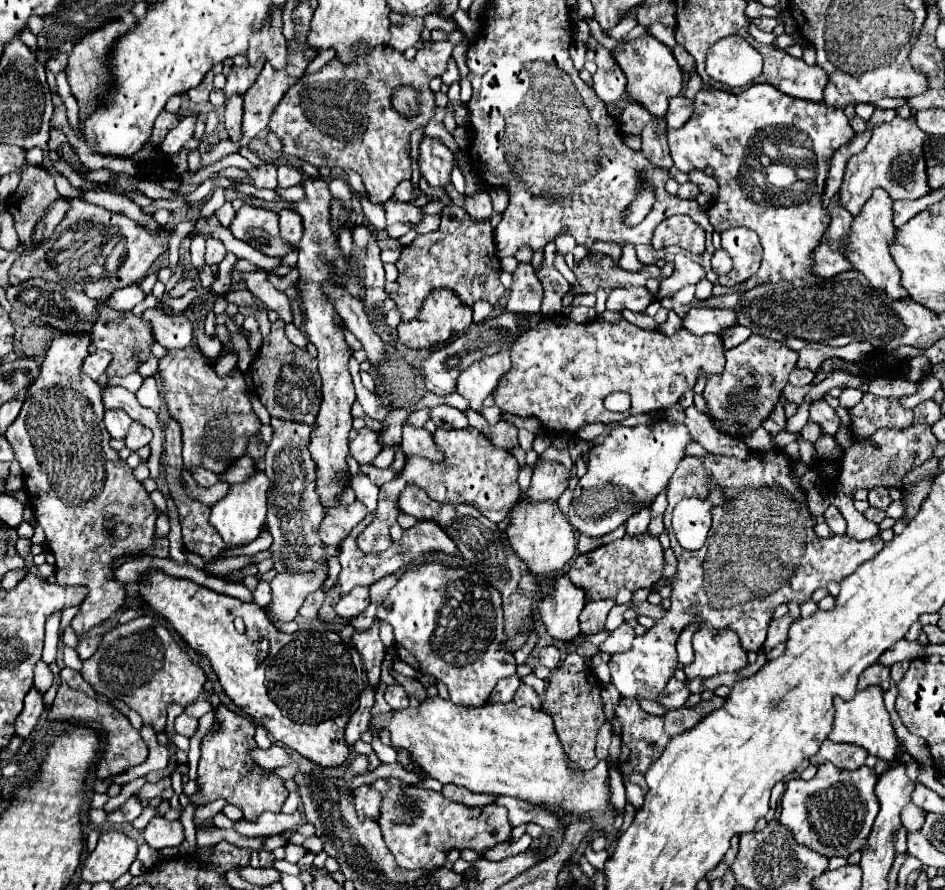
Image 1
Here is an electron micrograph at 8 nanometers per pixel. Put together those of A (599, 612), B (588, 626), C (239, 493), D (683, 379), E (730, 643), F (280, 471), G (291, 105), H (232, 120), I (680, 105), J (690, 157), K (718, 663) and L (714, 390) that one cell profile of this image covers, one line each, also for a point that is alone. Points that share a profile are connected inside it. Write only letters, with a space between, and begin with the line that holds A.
A B
C
D
E K
F
G
H
I
J
L

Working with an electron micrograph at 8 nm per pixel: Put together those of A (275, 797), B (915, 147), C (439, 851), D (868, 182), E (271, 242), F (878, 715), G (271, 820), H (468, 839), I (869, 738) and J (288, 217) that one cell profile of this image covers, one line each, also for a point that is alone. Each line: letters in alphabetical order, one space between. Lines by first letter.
A
B D
C H
E
F I
G
J

